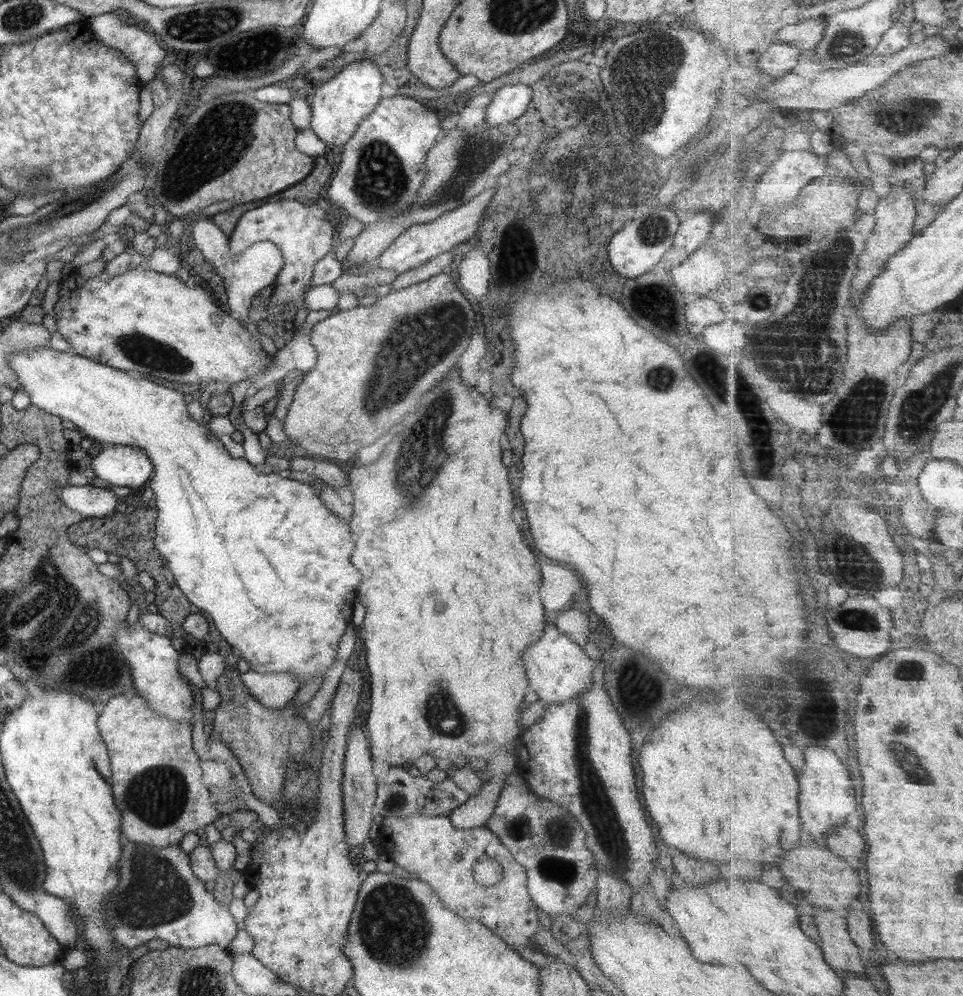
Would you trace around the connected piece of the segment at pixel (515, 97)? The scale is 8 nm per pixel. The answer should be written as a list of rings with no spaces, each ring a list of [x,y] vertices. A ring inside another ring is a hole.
[[[509,84],[499,88],[485,109],[484,121],[487,126],[492,129],[500,129],[502,125],[506,125],[511,120],[519,118],[526,109],[527,103],[531,101],[533,90],[529,90],[527,84]]]

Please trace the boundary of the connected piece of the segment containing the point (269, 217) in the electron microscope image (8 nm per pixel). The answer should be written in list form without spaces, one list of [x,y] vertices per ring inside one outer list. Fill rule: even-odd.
[[[281,199],[273,204],[263,204],[255,210],[244,212],[235,223],[233,232],[228,238],[230,254],[237,256],[261,240],[272,242],[281,253],[283,262],[279,272],[273,280],[273,292],[270,298],[271,304],[267,308],[267,314],[279,314],[289,305],[296,310],[304,308],[304,298],[310,289],[313,266],[317,260],[321,260],[334,242],[333,228],[322,219],[318,210],[314,210],[299,202]]]

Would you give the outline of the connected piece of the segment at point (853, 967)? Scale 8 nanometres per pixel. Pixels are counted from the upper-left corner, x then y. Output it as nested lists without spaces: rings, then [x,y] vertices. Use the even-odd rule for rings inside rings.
[[[814,908],[813,914],[817,921],[823,944],[825,960],[839,972],[856,972],[866,979],[867,970],[860,954],[860,948],[851,938],[846,916],[825,909]]]

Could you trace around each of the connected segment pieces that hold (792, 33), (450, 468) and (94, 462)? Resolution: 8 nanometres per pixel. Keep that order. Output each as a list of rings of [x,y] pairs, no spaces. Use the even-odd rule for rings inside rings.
[[[807,20],[801,24],[785,26],[779,30],[779,40],[793,47],[801,48],[801,51],[818,47],[823,41],[828,22],[823,20]]]
[[[457,370],[453,372],[453,374],[447,374],[447,378],[443,378],[435,388],[431,388],[423,398],[421,398],[421,402],[419,402],[419,406],[417,406],[417,410],[413,412],[413,414],[409,414],[405,420],[403,420],[403,434],[401,436],[397,436],[391,444],[387,444],[387,448],[383,448],[383,454],[378,457],[376,461],[369,463],[367,465],[360,464],[359,467],[354,465],[348,471],[347,475],[349,476],[349,485],[347,488],[352,492],[353,496],[353,503],[351,503],[351,510],[352,516],[348,521],[347,526],[349,526],[349,536],[351,536],[351,540],[353,542],[353,552],[350,553],[349,560],[351,560],[350,564],[353,564],[353,568],[359,572],[361,576],[361,581],[359,581],[359,588],[357,588],[357,598],[361,602],[361,604],[366,608],[366,613],[364,615],[364,619],[360,624],[360,638],[363,639],[363,646],[365,646],[366,652],[366,665],[369,671],[370,676],[370,709],[367,714],[367,721],[365,722],[365,726],[367,727],[367,734],[368,737],[368,744],[369,744],[369,754],[372,760],[379,760],[379,762],[383,762],[385,766],[391,767],[398,767],[398,768],[407,768],[410,766],[416,758],[419,758],[422,754],[428,754],[433,758],[447,758],[447,760],[451,760],[455,762],[455,760],[463,760],[465,759],[465,764],[468,764],[468,760],[471,756],[473,758],[479,758],[479,760],[485,760],[486,764],[490,764],[491,760],[493,759],[494,755],[502,752],[503,754],[507,753],[508,751],[512,753],[517,747],[517,742],[520,736],[520,733],[523,731],[524,727],[521,726],[517,720],[521,716],[521,711],[525,706],[523,701],[523,694],[525,694],[525,690],[528,689],[528,680],[525,674],[525,667],[522,663],[522,652],[529,646],[529,644],[533,645],[535,640],[539,641],[541,638],[541,634],[543,632],[543,626],[545,626],[546,622],[543,622],[543,608],[541,608],[541,600],[539,600],[539,584],[541,584],[541,576],[539,576],[539,566],[537,566],[537,562],[535,562],[535,558],[533,558],[533,554],[523,546],[523,542],[521,542],[521,532],[519,532],[519,528],[511,522],[511,508],[513,508],[513,492],[511,492],[511,488],[509,488],[509,480],[507,480],[507,470],[505,470],[505,466],[501,464],[501,447],[499,446],[500,436],[505,434],[506,420],[505,420],[506,413],[498,408],[493,408],[490,399],[484,398],[480,392],[477,392],[472,386],[468,386],[468,384],[463,384],[460,376],[457,374]],[[427,448],[439,448],[437,450],[437,454],[435,454],[435,458],[431,460],[431,464],[429,464],[429,468],[427,468]]]
[[[108,445],[90,460],[94,478],[121,488],[146,484],[153,472],[150,460],[140,448]]]

